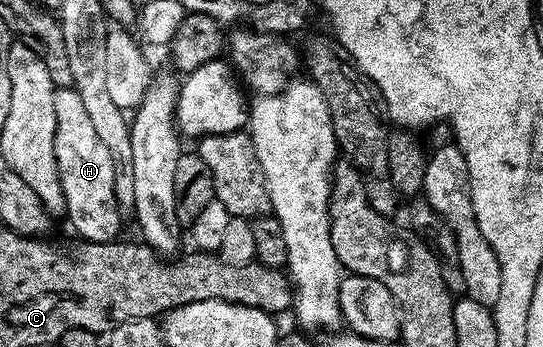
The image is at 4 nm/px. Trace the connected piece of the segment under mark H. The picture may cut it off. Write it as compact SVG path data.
M55 89L54 108L56 112L56 136L54 147L56 148L56 164L60 172L60 184L64 188L64 200L66 208L65 217L70 217L74 230L79 239L88 242L112 242L119 237L122 230L123 211L118 205L118 197L114 191L114 165L112 156L108 156L108 148L104 148L104 140L96 136L96 128L92 120L88 120L88 112L80 96L71 89Z

